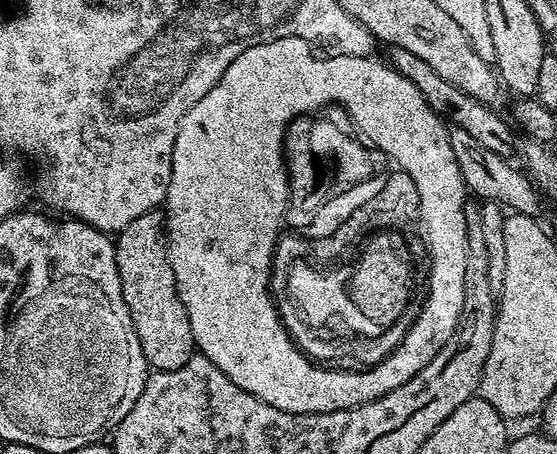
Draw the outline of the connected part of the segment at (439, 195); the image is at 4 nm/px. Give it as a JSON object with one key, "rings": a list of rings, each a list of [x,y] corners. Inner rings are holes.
{"rings":[[[295,35],[293,37],[285,37],[284,39],[274,39],[268,43],[262,43],[261,45],[253,45],[249,49],[245,49],[245,53],[241,53],[237,58],[229,65],[229,69],[225,69],[225,73],[219,79],[217,85],[213,85],[213,89],[209,89],[209,93],[205,93],[205,97],[201,97],[201,101],[197,101],[197,105],[190,107],[185,113],[185,117],[181,121],[181,125],[177,129],[177,141],[173,145],[173,153],[171,154],[171,176],[169,177],[169,189],[167,190],[167,202],[165,204],[165,218],[167,221],[167,252],[169,253],[169,265],[173,265],[173,277],[175,278],[175,284],[177,285],[177,293],[181,297],[181,305],[185,305],[185,313],[189,317],[189,329],[193,329],[193,337],[195,338],[195,346],[198,354],[209,357],[209,361],[213,361],[213,365],[217,365],[217,369],[221,369],[221,373],[225,373],[225,377],[229,377],[229,381],[233,381],[237,385],[241,385],[241,389],[245,389],[245,393],[249,393],[253,397],[257,397],[261,401],[265,401],[269,405],[273,405],[277,409],[282,411],[288,411],[294,415],[304,415],[305,413],[329,413],[330,411],[347,411],[351,407],[356,407],[362,403],[368,403],[374,399],[380,399],[385,393],[389,393],[393,389],[397,389],[401,385],[405,385],[405,381],[409,381],[409,377],[413,377],[417,372],[425,365],[429,365],[429,361],[433,358],[441,349],[441,345],[445,345],[445,341],[449,341],[449,337],[455,331],[455,326],[459,320],[459,314],[461,313],[461,297],[465,293],[465,237],[467,236],[467,226],[465,225],[465,205],[469,202],[469,192],[467,187],[463,183],[461,177],[461,169],[457,169],[457,157],[453,157],[453,149],[449,145],[449,137],[447,132],[449,130],[448,124],[444,122],[440,115],[434,111],[427,103],[425,97],[418,91],[417,85],[402,76],[401,73],[394,70],[394,68],[388,65],[386,62],[378,63],[378,58],[372,57],[366,59],[365,57],[345,57],[344,55],[332,55],[330,53],[317,53],[316,48],[312,44],[307,43],[303,39],[299,39]],[[325,98],[332,99],[334,101],[341,101],[342,104],[352,106],[352,110],[357,113],[357,117],[361,119],[365,125],[365,129],[369,130],[369,133],[373,133],[376,141],[381,141],[382,148],[391,151],[391,155],[395,155],[395,159],[399,159],[399,163],[403,163],[407,167],[407,179],[376,179],[375,181],[375,223],[381,223],[381,225],[387,225],[391,223],[391,235],[401,239],[403,247],[405,247],[405,253],[407,253],[407,263],[409,263],[409,269],[407,273],[413,273],[413,277],[409,277],[407,283],[407,295],[405,295],[405,301],[401,305],[401,311],[385,325],[379,327],[377,333],[367,333],[367,331],[361,331],[357,327],[351,325],[351,321],[345,319],[345,315],[341,315],[339,311],[335,313],[329,313],[329,315],[323,315],[323,317],[311,317],[311,281],[315,281],[313,275],[319,275],[321,277],[327,277],[327,251],[323,247],[313,247],[313,261],[311,263],[311,247],[295,247],[295,255],[271,255],[271,243],[275,243],[275,223],[279,223],[279,212],[281,208],[280,186],[285,177],[285,166],[281,165],[280,152],[277,148],[277,142],[280,139],[281,133],[284,132],[285,127],[289,126],[294,120],[296,114],[301,112],[302,109],[308,105],[313,105],[314,102],[324,100]]]}

